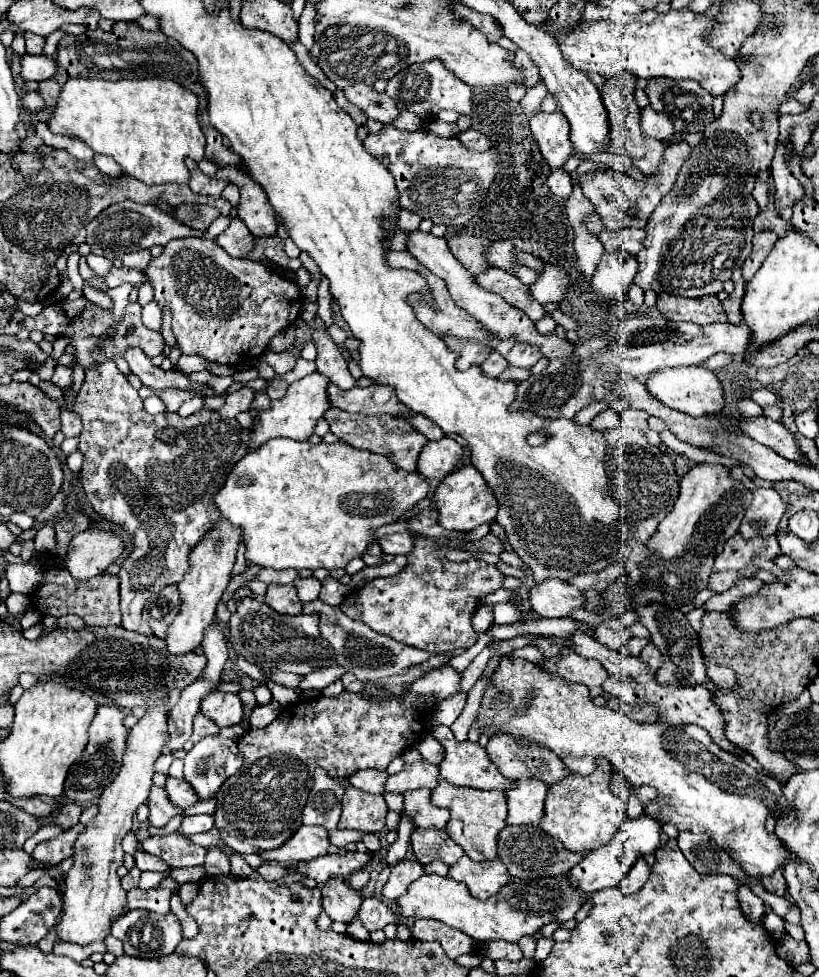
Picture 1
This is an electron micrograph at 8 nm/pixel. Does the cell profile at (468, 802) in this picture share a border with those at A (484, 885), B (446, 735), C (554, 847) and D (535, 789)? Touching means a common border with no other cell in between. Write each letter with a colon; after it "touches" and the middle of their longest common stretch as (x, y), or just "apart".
A: touches (479, 862)
B: touches (469, 787)
C: touches (497, 839)
D: touches (506, 807)

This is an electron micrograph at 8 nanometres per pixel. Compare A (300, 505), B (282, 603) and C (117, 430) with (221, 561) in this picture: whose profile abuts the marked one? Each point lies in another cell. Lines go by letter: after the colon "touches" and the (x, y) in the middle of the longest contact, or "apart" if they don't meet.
A: touches (233, 526)
B: apart
C: touches (194, 548)

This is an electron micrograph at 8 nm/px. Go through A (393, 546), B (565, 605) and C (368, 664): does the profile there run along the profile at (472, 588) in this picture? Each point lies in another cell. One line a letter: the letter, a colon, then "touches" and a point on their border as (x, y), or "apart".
A: touches (413, 545)
B: apart
C: touches (381, 633)

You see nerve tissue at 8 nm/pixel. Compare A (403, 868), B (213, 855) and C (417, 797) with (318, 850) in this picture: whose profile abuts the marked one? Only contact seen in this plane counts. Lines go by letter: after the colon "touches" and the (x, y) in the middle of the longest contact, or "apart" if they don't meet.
A: apart
B: apart
C: apart

